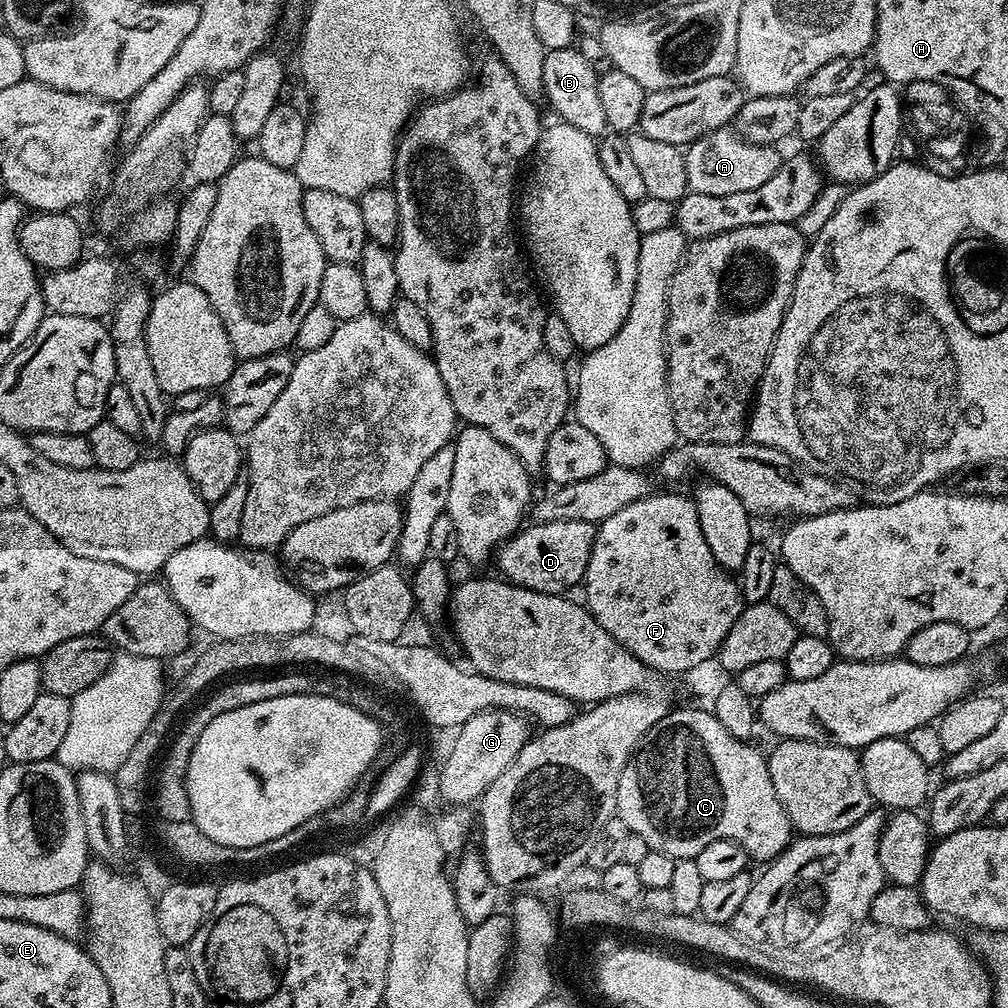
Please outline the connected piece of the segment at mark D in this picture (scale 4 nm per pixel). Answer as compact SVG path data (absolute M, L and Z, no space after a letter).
M555 520L554 522L529 523L510 540L500 545L494 556L494 564L500 567L503 579L542 594L555 596L567 593L584 579L584 566L590 562L590 550L594 546L597 525L590 522Z

